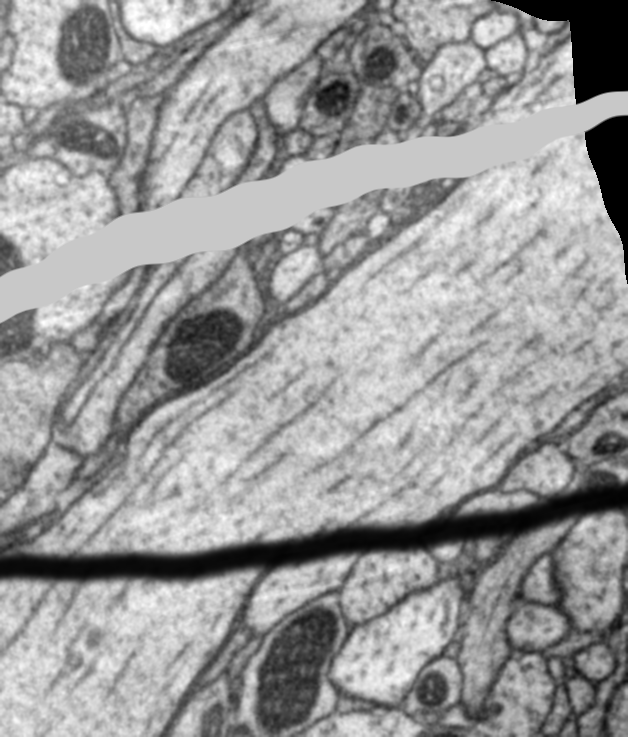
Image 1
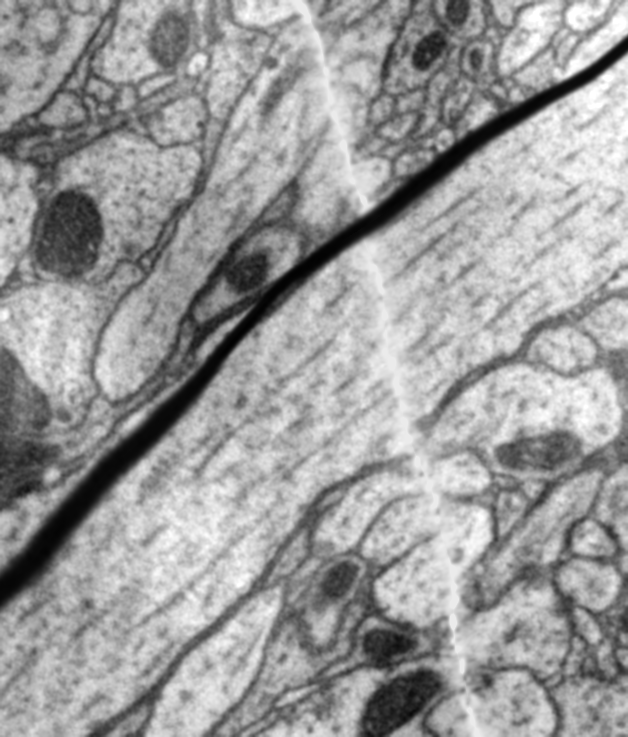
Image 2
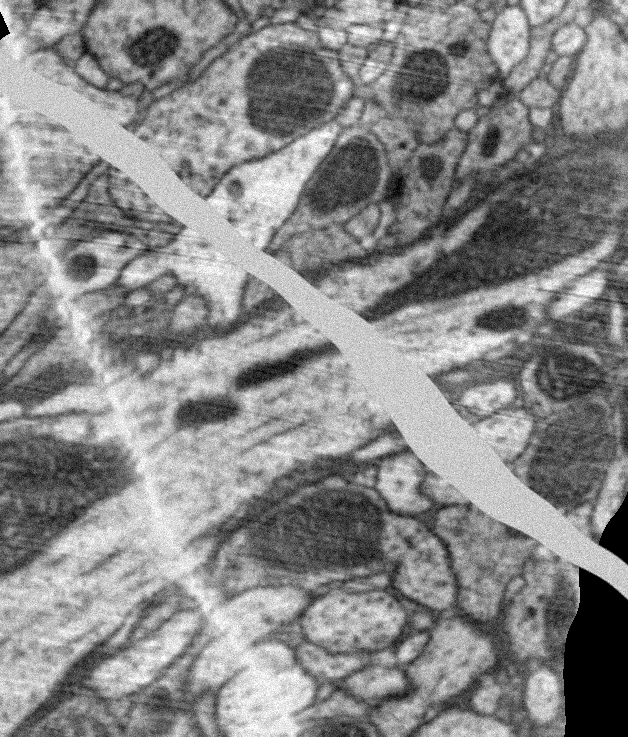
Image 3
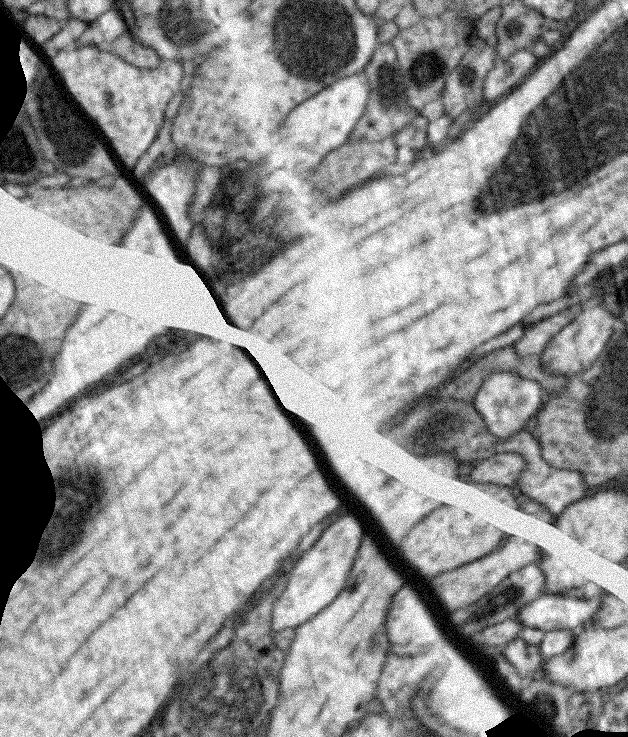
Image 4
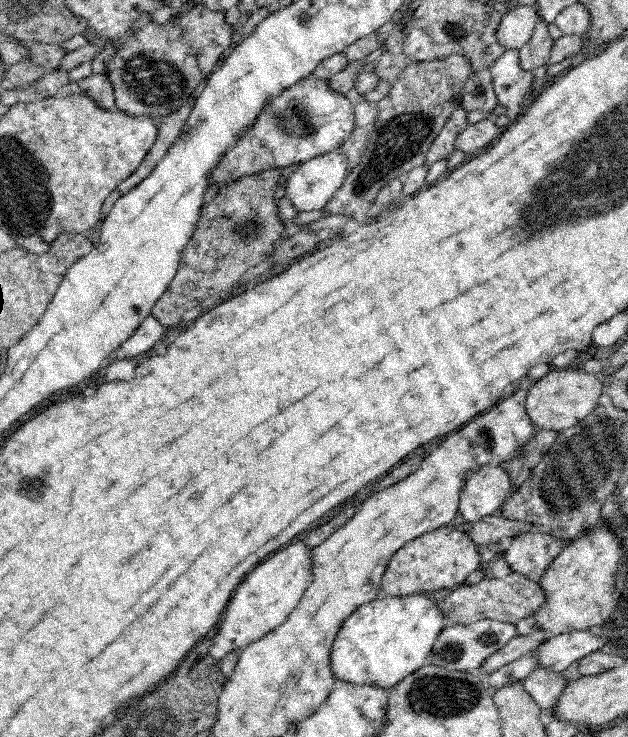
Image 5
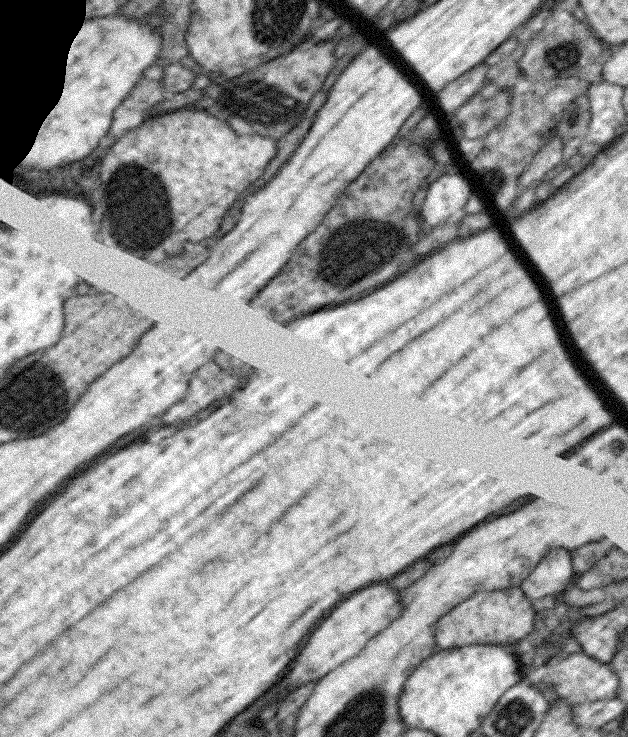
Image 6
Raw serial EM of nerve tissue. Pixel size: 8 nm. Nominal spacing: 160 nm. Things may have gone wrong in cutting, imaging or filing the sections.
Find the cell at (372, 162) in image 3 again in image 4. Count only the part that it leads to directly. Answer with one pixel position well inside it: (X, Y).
(387, 110)

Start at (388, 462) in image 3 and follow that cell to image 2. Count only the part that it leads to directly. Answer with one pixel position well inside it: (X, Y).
(341, 530)

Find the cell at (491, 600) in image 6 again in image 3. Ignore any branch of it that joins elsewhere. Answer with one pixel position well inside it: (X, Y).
(345, 622)

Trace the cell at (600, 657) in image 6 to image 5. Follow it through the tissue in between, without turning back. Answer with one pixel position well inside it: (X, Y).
(529, 554)

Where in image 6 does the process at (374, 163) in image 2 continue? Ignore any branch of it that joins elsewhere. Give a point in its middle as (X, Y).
(445, 199)

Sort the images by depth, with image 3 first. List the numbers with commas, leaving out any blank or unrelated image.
3, 4, 5, 6, 1, 2

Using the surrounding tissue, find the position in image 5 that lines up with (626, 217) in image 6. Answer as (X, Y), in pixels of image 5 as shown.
(537, 165)

